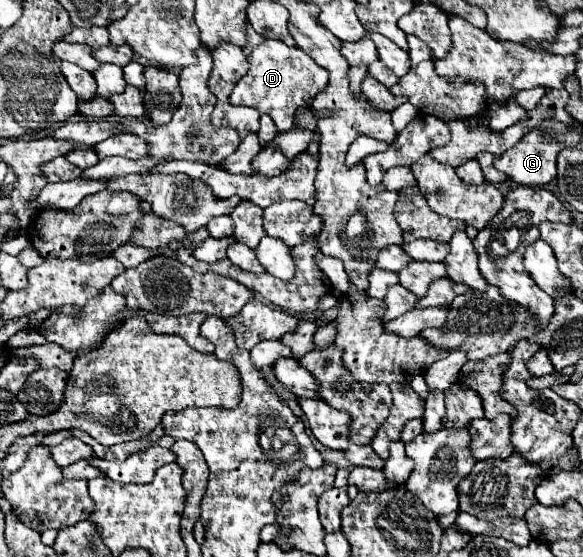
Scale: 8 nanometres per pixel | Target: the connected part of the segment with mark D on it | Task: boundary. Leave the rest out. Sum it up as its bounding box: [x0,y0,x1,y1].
[229,41,328,131]

